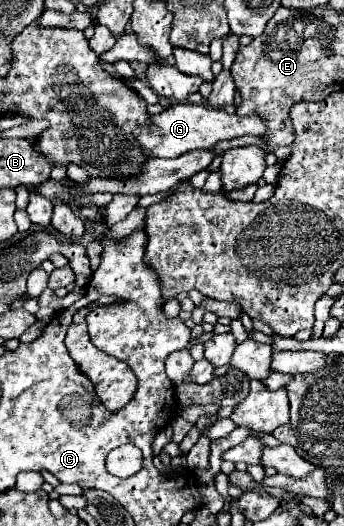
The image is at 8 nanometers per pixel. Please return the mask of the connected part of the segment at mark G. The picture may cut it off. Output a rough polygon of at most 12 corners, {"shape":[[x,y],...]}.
{"shape":[[175,104],[137,128],[145,154],[177,158],[265,136],[257,114]]}

